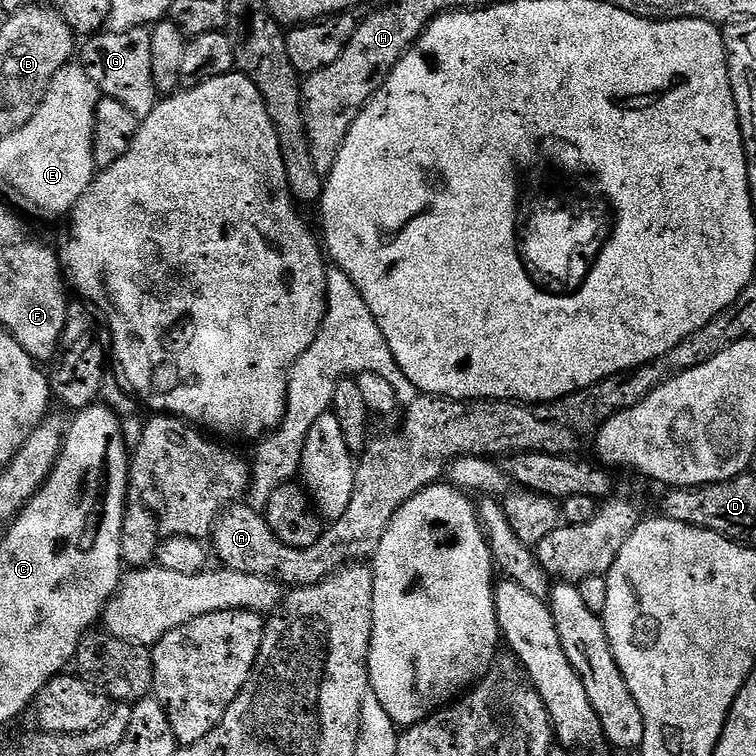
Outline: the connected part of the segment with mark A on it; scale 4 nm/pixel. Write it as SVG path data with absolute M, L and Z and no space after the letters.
M684 340L674 350L649 364L633 368L631 372L621 372L619 376L609 376L601 384L590 386L581 392L564 396L561 400L550 400L539 404L517 402L514 400L451 400L445 396L417 395L413 404L403 409L404 425L400 432L393 436L380 436L371 441L359 457L356 467L354 492L350 497L350 506L337 520L331 521L321 531L318 542L314 546L295 548L284 544L268 529L268 521L263 515L255 512L255 507L247 508L244 502L229 504L216 513L210 529L212 548L221 565L241 571L243 574L262 575L270 580L276 580L283 586L295 590L311 584L322 582L326 577L334 575L345 566L364 562L375 557L378 546L398 510L408 499L418 491L416 484L416 460L446 460L453 462L463 456L479 456L500 458L509 448L509 453L544 452L547 455L572 456L595 441L597 434L608 420L616 414L642 402L652 391L664 381L676 376L679 372L690 370L694 363L692 357L692 340Z

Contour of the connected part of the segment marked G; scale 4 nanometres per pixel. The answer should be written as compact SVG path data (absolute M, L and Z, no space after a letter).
M147 27L131 28L125 32L111 30L92 34L83 41L78 52L78 63L85 75L96 86L101 97L117 100L136 115L143 118L152 113L158 100L158 92L152 82L152 63L150 62L150 42L152 37Z

